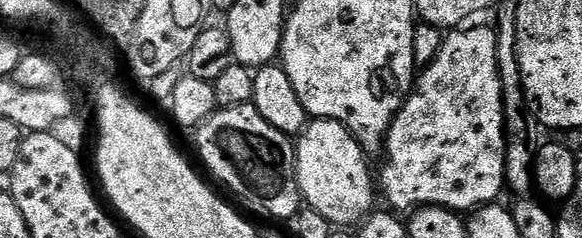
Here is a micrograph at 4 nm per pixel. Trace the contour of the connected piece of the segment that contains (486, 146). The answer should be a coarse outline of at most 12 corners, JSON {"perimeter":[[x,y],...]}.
{"perimeter":[[454,29],[386,134],[395,212],[506,187],[496,30]]}

